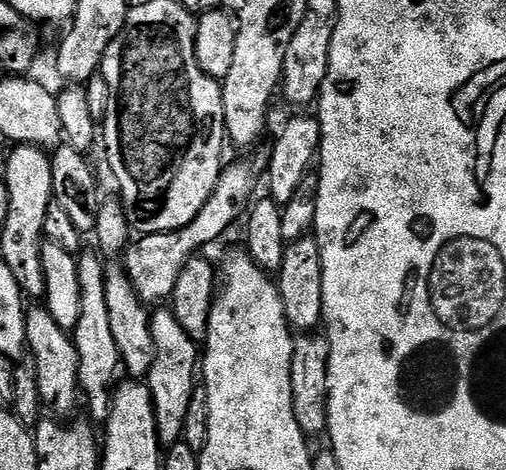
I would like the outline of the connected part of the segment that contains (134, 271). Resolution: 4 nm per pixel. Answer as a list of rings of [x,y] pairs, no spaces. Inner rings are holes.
[[[259,155],[252,163],[228,162],[219,173],[219,180],[194,221],[188,227],[180,231],[169,233],[157,233],[156,235],[139,235],[128,246],[121,262],[127,269],[127,276],[133,285],[133,289],[139,294],[140,299],[148,305],[154,305],[162,301],[170,300],[177,277],[181,277],[181,271],[185,265],[198,256],[202,247],[215,243],[239,218],[242,220],[248,214],[253,200],[256,198],[255,186],[260,186],[261,176],[267,170],[268,156]]]

